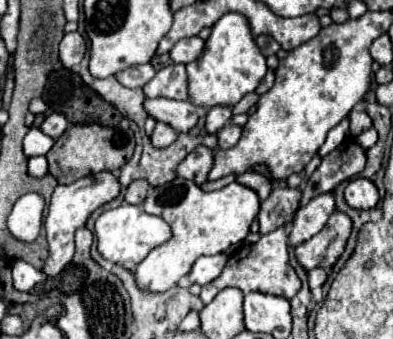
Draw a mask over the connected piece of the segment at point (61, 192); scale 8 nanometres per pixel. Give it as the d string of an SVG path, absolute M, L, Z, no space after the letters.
M101 171L95 175L87 175L71 185L55 187L51 203L49 203L49 213L45 217L45 231L47 231L47 241L49 241L49 257L43 267L45 275L55 277L65 269L65 265L73 259L73 253L75 253L75 245L73 245L75 231L85 225L85 221L95 209L113 201L119 193L121 193L121 183L111 171Z

